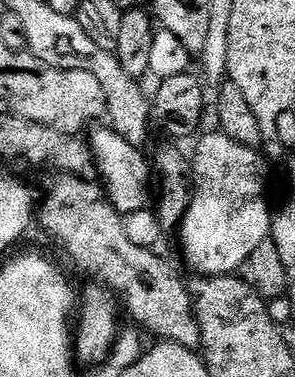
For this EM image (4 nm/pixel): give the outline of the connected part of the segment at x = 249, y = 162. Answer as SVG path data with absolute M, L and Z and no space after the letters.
M220 133L202 134L196 140L197 152L191 163L191 186L193 200L189 206L186 219L181 223L181 247L185 250L185 263L201 277L229 277L240 272L243 261L259 249L270 238L269 230L275 227L275 215L269 212L269 199L265 196L265 179L257 168L256 150L240 145Z

